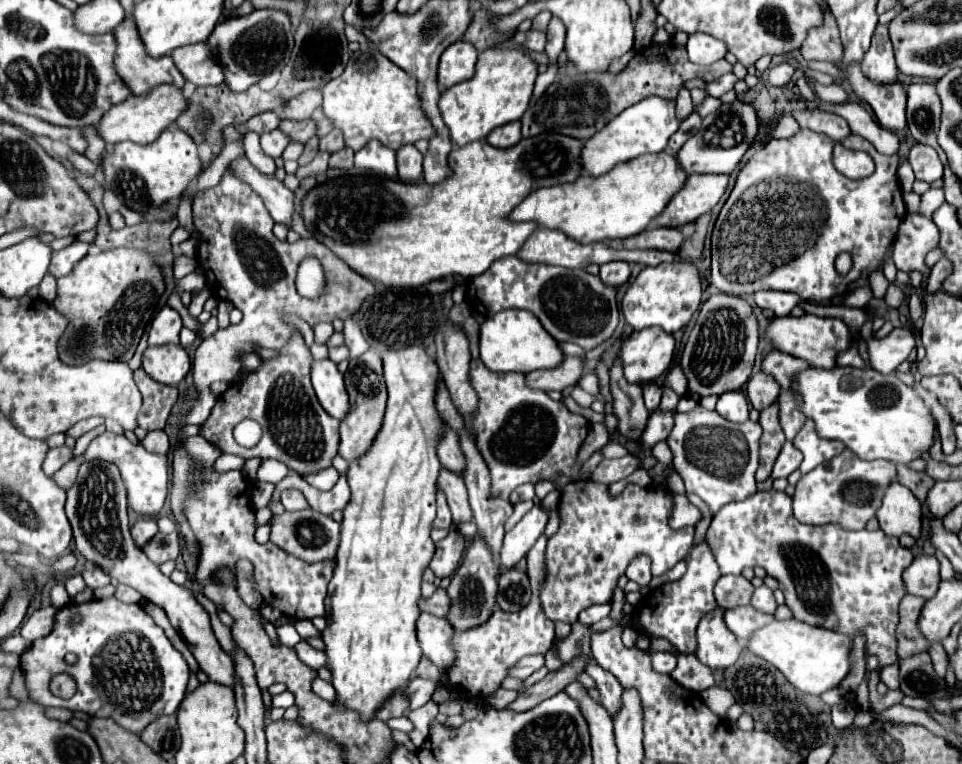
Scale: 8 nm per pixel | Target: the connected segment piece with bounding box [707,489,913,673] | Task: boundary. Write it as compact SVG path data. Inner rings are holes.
M757 491L743 501L727 503L713 519L707 529L707 545L715 555L721 575L739 575L745 567L763 567L771 577L779 581L779 589L785 593L785 605L791 609L793 617L809 625L839 631L847 637L857 633L865 635L865 655L877 657L877 673L899 661L895 653L895 627L899 621L897 607L905 597L905 587L901 583L901 573L913 561L913 553L901 547L897 537L877 531L847 531L839 525L803 525L795 521L791 511L791 497L779 491Z

